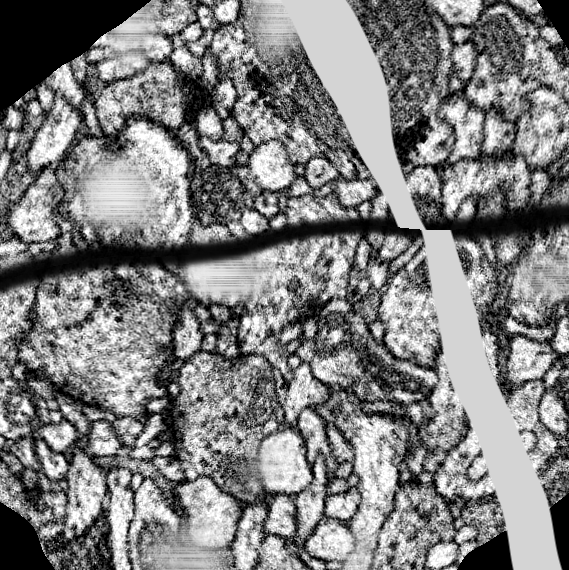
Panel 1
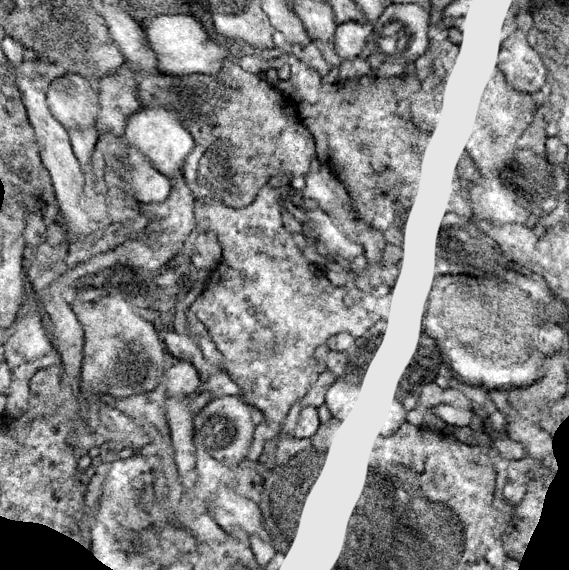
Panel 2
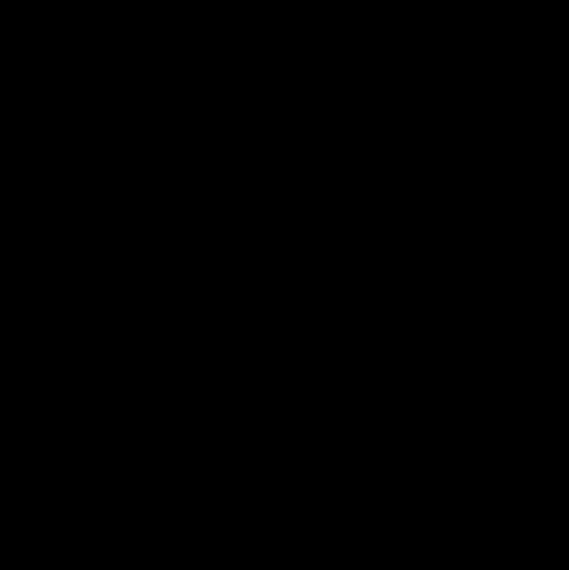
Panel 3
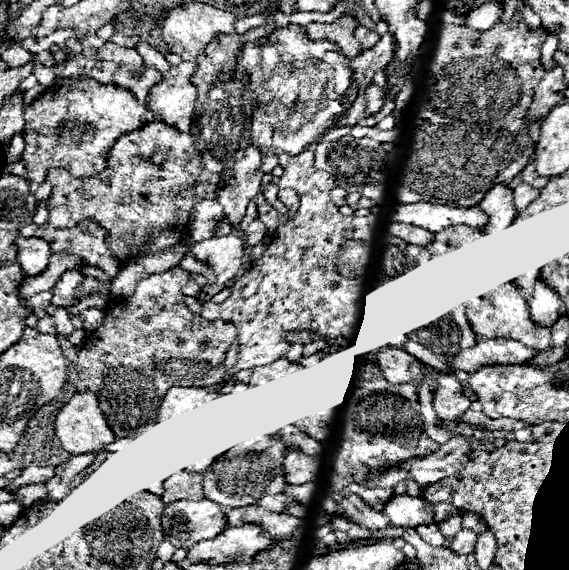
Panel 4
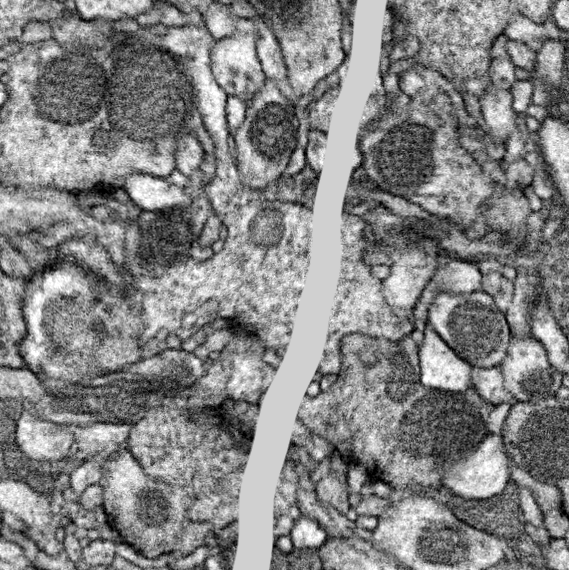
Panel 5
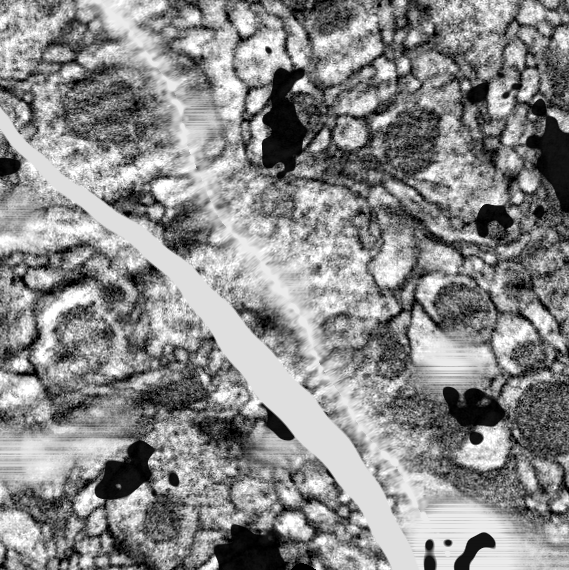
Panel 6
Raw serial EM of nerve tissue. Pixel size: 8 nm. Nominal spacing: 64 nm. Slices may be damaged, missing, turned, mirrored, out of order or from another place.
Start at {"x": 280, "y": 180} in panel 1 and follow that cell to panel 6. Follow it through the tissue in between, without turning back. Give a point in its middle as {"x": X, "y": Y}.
{"x": 172, "y": 192}

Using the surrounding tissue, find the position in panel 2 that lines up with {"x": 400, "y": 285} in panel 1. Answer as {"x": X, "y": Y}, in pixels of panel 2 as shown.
{"x": 149, "y": 349}

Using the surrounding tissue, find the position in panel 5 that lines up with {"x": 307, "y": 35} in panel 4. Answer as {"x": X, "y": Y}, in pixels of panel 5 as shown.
{"x": 24, "y": 334}

